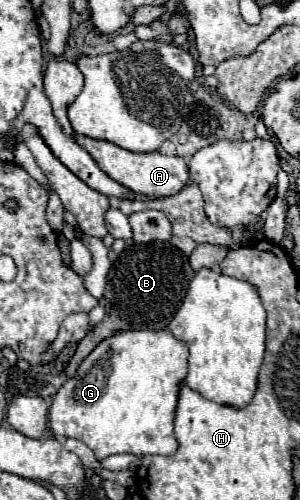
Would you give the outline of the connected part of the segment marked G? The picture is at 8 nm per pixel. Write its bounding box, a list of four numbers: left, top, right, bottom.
[48,329,188,461]

